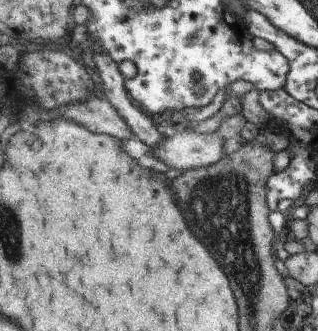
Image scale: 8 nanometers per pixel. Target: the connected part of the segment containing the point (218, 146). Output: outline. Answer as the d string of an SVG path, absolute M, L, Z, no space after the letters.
M191 129L168 135L164 142L154 149L156 155L172 168L207 168L227 156L223 144L225 139L217 132L199 133Z

